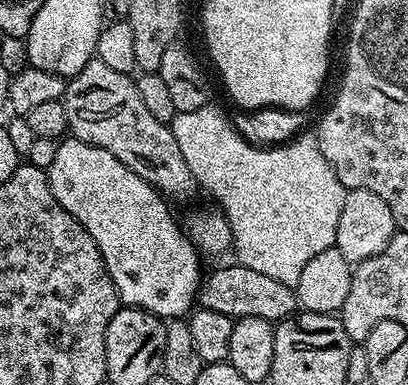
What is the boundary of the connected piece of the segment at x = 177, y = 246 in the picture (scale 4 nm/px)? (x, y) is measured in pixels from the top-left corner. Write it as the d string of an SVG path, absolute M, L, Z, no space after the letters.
M72 136L58 141L55 160L51 160L47 173L55 200L59 200L59 204L63 204L63 208L67 208L67 212L71 212L71 216L75 216L75 220L87 228L91 240L95 240L117 295L125 306L146 310L162 320L185 318L194 309L203 277L202 255L193 245L182 223L180 226L173 219L169 211L170 203L150 182L135 176L135 172L131 172L127 164L115 160L111 152L103 152L103 148L95 148Z

